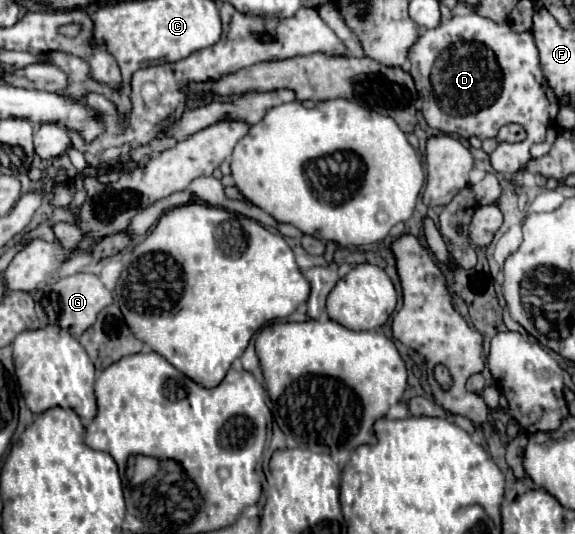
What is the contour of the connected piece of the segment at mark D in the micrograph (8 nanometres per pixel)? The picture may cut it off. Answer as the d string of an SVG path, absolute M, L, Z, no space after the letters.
M452 16L450 20L442 22L438 28L426 30L418 42L410 48L410 74L416 82L418 96L422 100L422 114L430 128L442 130L446 134L458 134L464 138L478 136L496 138L498 130L508 122L518 122L526 128L528 138L520 144L498 144L492 154L492 166L496 172L506 176L524 168L530 158L530 144L544 142L546 130L550 124L550 98L544 86L544 76L538 64L538 50L530 32L514 32L508 22L496 24L484 16Z

